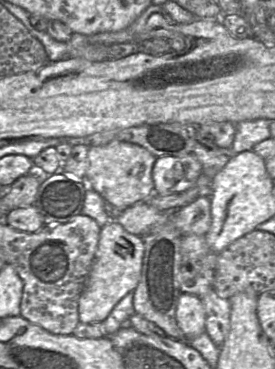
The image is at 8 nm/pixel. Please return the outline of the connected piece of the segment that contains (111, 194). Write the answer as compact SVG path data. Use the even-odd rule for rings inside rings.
M112 140L88 149L85 181L106 203L123 210L148 199L154 193L152 169L156 157L145 148L125 141Z

